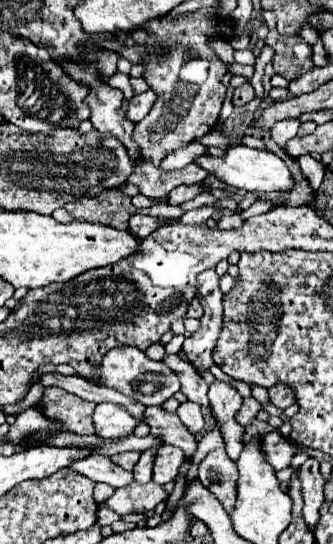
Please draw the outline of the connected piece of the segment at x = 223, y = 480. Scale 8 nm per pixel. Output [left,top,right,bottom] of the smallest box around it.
[199,450,237,514]

